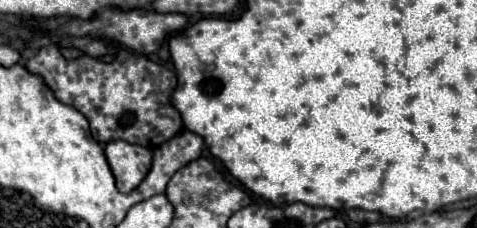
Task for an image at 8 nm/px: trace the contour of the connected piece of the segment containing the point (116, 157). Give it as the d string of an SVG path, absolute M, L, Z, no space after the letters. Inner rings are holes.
M125 140L105 144L105 156L115 176L119 192L131 192L141 184L151 166L151 150Z

